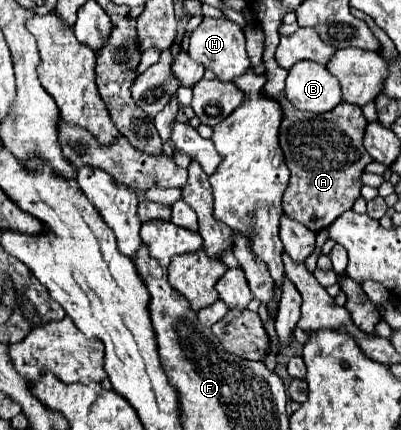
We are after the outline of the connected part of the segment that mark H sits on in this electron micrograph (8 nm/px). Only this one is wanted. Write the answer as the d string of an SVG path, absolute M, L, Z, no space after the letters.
M205 17L201 21L201 25L191 33L189 55L193 57L193 61L199 61L201 65L205 65L205 69L211 69L219 81L233 81L241 75L245 75L247 69L251 67L247 51L245 51L243 29L225 17L221 17L221 19Z

